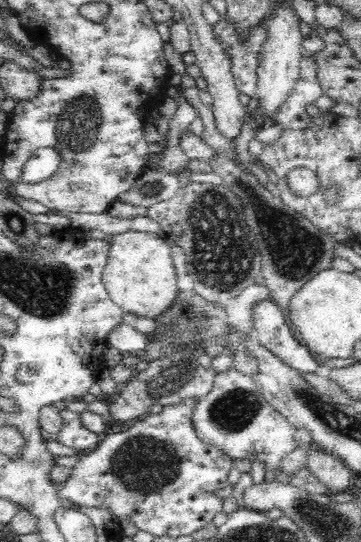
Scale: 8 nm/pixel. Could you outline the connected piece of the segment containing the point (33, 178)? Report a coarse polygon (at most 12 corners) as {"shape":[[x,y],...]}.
{"shape":[[36,149],[24,164],[25,184],[41,185],[58,173],[59,150]]}

